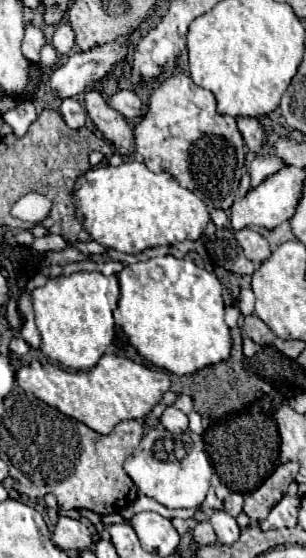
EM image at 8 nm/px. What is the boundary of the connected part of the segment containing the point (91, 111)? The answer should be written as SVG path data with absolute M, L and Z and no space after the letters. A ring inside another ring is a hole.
M86 92L86 110L96 128L104 134L106 140L110 140L118 154L130 156L134 152L134 132L126 118L118 114L116 110L106 108L106 100L100 92Z

